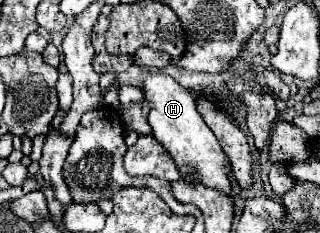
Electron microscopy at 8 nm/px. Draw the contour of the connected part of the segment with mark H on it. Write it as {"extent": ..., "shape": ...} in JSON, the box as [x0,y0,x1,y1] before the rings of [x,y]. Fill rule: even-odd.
{"extent":[143,71,233,197],"shape":[[[149,71],[147,73],[143,93],[151,105],[149,125],[153,129],[153,137],[169,151],[169,155],[173,157],[181,177],[185,181],[203,183],[205,187],[217,189],[219,193],[233,197],[231,175],[229,175],[231,173],[229,159],[223,153],[217,137],[213,137],[213,131],[205,125],[203,117],[197,113],[193,93],[183,89],[173,77],[169,77],[161,71]]]}

